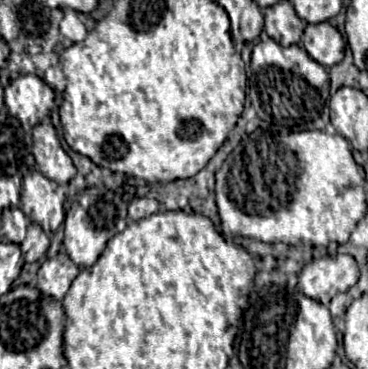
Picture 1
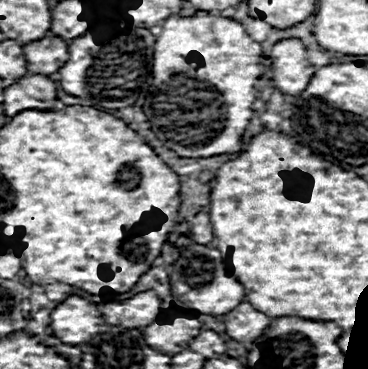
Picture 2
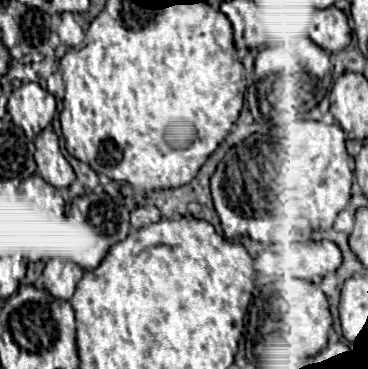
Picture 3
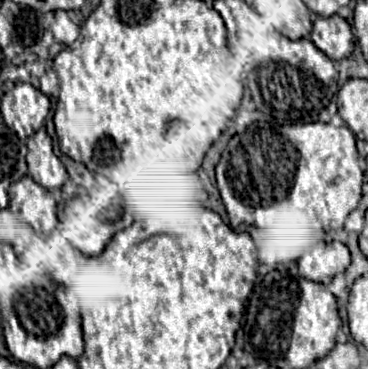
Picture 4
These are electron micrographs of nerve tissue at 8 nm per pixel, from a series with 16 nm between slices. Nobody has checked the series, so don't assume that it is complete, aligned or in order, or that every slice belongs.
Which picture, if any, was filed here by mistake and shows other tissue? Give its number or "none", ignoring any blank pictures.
none

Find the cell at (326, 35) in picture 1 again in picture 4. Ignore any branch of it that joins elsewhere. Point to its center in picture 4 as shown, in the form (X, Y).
(334, 36)

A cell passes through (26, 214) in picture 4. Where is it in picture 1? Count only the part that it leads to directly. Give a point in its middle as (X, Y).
(42, 200)

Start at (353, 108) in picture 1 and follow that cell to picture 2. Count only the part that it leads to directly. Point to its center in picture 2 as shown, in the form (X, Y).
(148, 3)

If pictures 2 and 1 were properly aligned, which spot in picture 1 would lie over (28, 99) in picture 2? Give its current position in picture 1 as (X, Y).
(238, 14)

